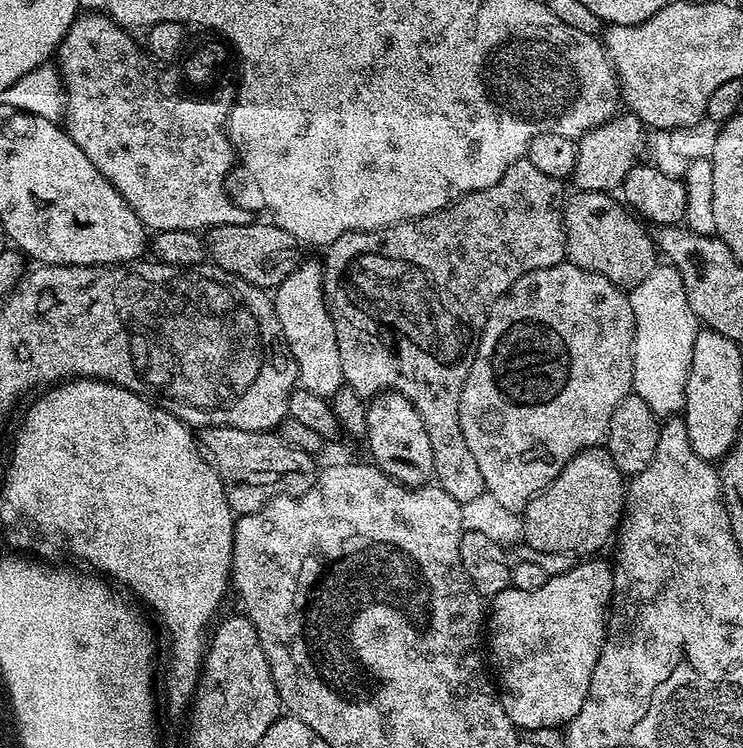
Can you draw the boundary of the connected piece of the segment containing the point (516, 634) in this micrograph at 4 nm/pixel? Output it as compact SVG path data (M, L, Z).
M585 559L566 574L548 577L546 586L538 590L518 590L509 586L491 597L490 615L486 620L486 644L491 659L492 656L496 659L496 668L500 671L500 701L517 730L529 728L536 732L539 728L563 729L575 718L578 710L582 710L582 702L586 702L590 678L594 674L594 666L598 666L604 645L606 621L612 602L613 565L609 561L607 564L604 560L596 559Z

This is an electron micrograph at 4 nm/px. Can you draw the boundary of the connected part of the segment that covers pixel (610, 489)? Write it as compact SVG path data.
M597 446L587 448L575 456L563 470L559 477L553 480L543 492L535 496L522 513L523 543L528 544L536 553L570 553L575 556L590 556L600 549L612 536L617 533L621 525L626 508L626 478L614 462L614 458L607 447Z

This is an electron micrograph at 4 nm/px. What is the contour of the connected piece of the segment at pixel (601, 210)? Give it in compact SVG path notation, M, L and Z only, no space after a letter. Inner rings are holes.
M579 190L573 191L571 194L573 196L569 200L567 197L562 204L564 210L564 255L567 263L578 266L582 270L590 270L594 274L602 274L602 278L614 282L625 290L634 289L638 286L638 282L650 278L650 274L658 267L658 249L655 239L650 235L650 232L647 232L649 229L615 195Z

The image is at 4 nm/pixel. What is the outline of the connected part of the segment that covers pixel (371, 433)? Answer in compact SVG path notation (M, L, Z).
M380 392L367 401L368 417L366 426L368 434L366 445L371 463L382 469L392 480L408 488L423 488L429 483L436 463L434 450L430 450L430 434L426 434L426 422L422 422L422 414L414 410L414 406L402 394L397 392Z

